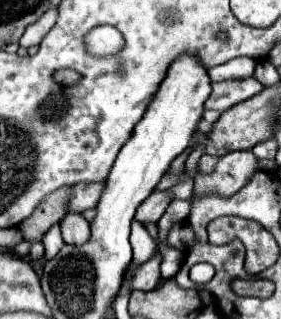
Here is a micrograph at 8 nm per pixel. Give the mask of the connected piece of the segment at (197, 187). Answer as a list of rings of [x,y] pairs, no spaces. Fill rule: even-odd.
[[[252,150],[226,154],[226,156],[222,156],[222,158],[218,160],[218,164],[216,164],[216,168],[214,168],[212,174],[196,174],[196,176],[194,176],[194,194],[192,194],[192,198],[194,198],[196,194],[216,194],[216,196],[220,196],[220,198],[230,198],[230,196],[234,196],[236,192],[240,192],[240,190],[252,180],[252,176],[254,176],[256,172],[260,172],[260,170],[264,170],[264,168],[258,164],[258,158],[252,154]]]

